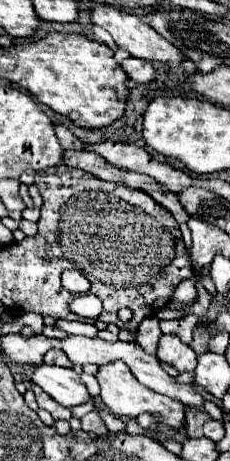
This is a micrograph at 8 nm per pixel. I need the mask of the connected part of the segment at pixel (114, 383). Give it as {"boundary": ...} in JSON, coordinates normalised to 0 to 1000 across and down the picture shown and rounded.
{"boundary":[[[491,785],[491,790],[457,790],[430,798],[422,807],[422,829],[439,837],[439,868],[448,876],[517,907],[552,902],[552,907],[587,907],[622,894],[648,894],[683,907],[683,920],[717,920],[726,928],[752,928],[752,933],[778,933],[804,924],[804,876],[787,876],[778,868],[761,863],[735,863],[735,859],[709,859],[709,855],[683,855],[665,850],[657,842],[639,837],[613,837],[596,829],[596,820],[570,811],[570,803],[535,790],[535,785]]]}

